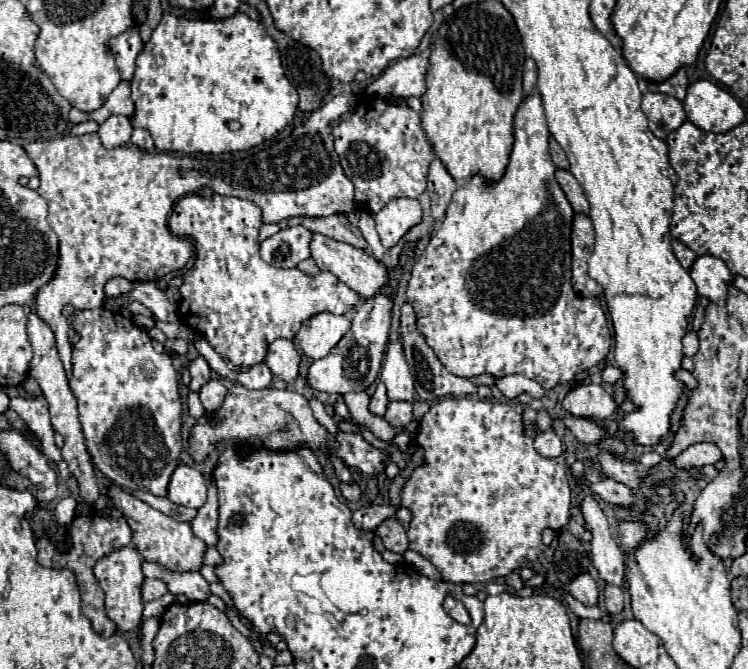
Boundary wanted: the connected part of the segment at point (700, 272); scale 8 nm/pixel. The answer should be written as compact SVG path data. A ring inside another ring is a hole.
M699 256L691 270L689 270L693 282L697 284L697 292L711 302L725 302L727 298L727 286L731 284L731 272L727 264L721 258L715 256Z

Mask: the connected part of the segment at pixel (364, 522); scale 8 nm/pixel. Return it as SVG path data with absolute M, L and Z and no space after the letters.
M365 506L359 508L357 512L353 512L353 524L365 532L375 530L383 520L393 518L395 516L395 508L393 506Z

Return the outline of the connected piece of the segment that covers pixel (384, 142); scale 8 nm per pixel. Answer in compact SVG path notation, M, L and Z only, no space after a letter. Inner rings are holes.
M381 98L359 104L347 120L333 128L333 136L343 172L355 186L359 210L377 214L397 196L419 198L425 192L429 164L435 154L419 126L419 114L407 104L387 104Z

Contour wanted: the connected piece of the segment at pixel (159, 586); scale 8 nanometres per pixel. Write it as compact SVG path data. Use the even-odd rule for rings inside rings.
M147 578L143 582L143 602L151 602L151 600L157 600L161 596L165 596L169 590L167 590L167 584L163 580L151 580Z

